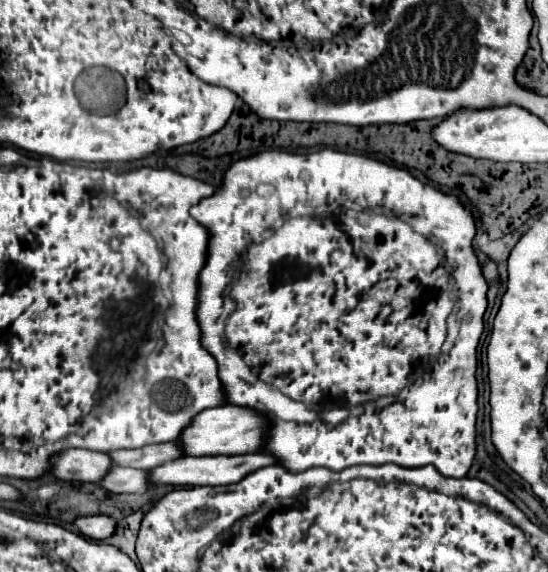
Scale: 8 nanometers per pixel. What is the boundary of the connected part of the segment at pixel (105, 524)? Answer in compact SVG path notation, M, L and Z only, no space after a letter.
M83 516L77 518L75 524L81 530L81 534L93 540L107 540L117 530L117 520L113 520L111 516Z

